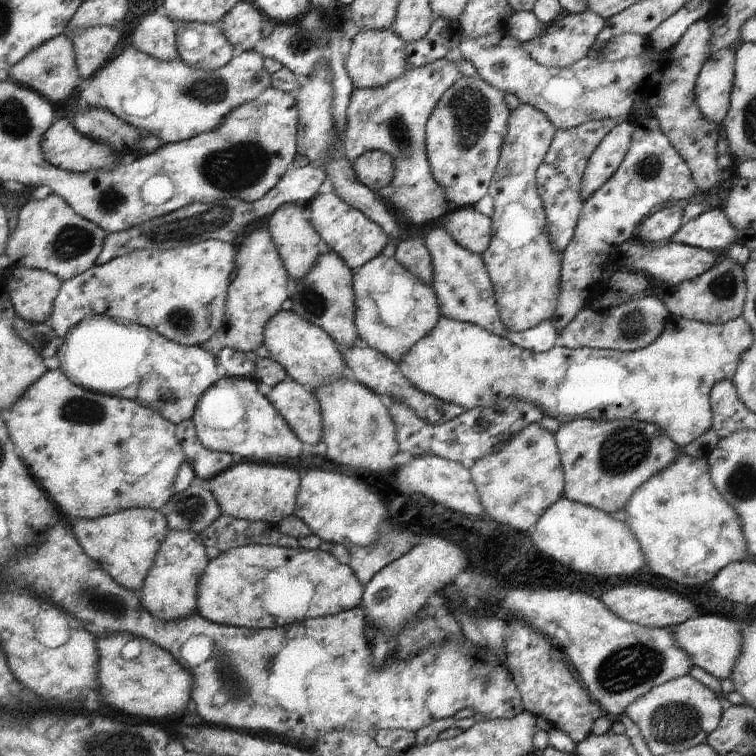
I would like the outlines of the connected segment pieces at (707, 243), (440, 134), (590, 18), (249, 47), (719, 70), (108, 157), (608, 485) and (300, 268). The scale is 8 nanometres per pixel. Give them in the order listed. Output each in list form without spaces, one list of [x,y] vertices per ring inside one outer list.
[[[720,208],[709,209],[696,218],[683,222],[680,230],[669,238],[670,242],[690,245],[710,250],[724,252],[736,243],[737,228],[728,222],[725,212]]]
[[[479,76],[460,77],[438,100],[425,124],[425,150],[434,180],[442,186],[448,202],[459,208],[474,207],[475,203],[488,194],[494,171],[500,162],[503,138],[508,132],[510,110],[504,102],[501,90],[482,80]]]
[[[586,9],[580,14],[563,13],[544,30],[544,34],[540,38],[534,40],[521,41],[522,46],[538,64],[550,68],[568,68],[576,62],[580,62],[592,48],[592,44],[596,42],[596,38],[600,31],[606,26],[606,19],[598,16],[590,9]]]
[[[240,1],[219,23],[230,46],[242,52],[255,50],[262,39],[262,27],[266,19],[252,5]]]
[[[730,48],[712,53],[698,74],[694,88],[694,102],[700,114],[718,126],[730,110],[730,93],[735,77],[734,53]]]
[[[56,119],[54,121],[54,124],[41,137],[41,147],[46,162],[68,172],[80,174],[102,170],[102,168],[110,168],[110,166],[116,166],[116,164],[123,162],[123,159],[130,160],[135,158],[127,155],[127,153],[124,155],[118,154],[118,152],[110,150],[108,146],[102,146],[100,142],[80,134],[73,122],[68,121],[68,119]]]
[[[576,417],[561,423],[555,441],[565,476],[563,496],[603,510],[606,514],[624,510],[638,486],[654,474],[666,470],[678,456],[684,454],[658,426],[626,419],[598,422]]]
[[[285,204],[284,206],[280,206],[268,218],[268,224],[266,224],[291,283],[302,280],[316,266],[316,262],[318,262],[318,258],[321,255],[318,249],[318,244],[321,239],[320,235],[312,226],[312,223],[304,218],[302,212],[304,212],[304,208],[300,208],[300,206]]]

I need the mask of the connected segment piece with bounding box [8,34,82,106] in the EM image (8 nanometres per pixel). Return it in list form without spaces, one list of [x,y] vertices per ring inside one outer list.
[[[65,34],[58,35],[56,38],[44,42],[42,46],[38,46],[36,50],[32,50],[26,58],[22,58],[18,64],[14,64],[8,74],[12,80],[23,84],[22,86],[28,86],[38,94],[45,96],[54,106],[70,98],[69,96],[82,81],[78,74],[78,66],[76,66],[74,46]]]

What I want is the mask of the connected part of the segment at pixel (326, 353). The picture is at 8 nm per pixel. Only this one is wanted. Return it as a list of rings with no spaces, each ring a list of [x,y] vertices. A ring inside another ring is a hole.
[[[281,309],[268,320],[264,326],[263,344],[270,352],[270,358],[284,367],[288,378],[294,379],[310,392],[316,392],[322,382],[330,378],[344,378],[342,367],[346,362],[336,350],[336,343],[319,326],[304,320],[294,311]]]

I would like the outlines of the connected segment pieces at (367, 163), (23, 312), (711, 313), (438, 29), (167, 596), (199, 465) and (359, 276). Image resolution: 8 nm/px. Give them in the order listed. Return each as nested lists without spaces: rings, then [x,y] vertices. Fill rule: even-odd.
[[[364,152],[352,164],[358,182],[361,182],[370,190],[379,191],[381,188],[388,186],[392,176],[394,176],[392,158],[386,152]]]
[[[28,267],[6,268],[6,290],[18,317],[45,323],[63,281],[51,272]]]
[[[730,257],[724,258],[720,264],[692,280],[672,286],[658,283],[655,284],[654,289],[656,298],[674,316],[715,325],[724,324],[742,316],[746,293],[744,267]]]
[[[435,17],[430,30],[422,40],[404,45],[404,58],[408,67],[421,67],[443,59],[450,49],[461,42],[462,34],[458,22]]]
[[[169,530],[138,592],[144,610],[149,610],[152,616],[156,616],[162,622],[188,618],[196,613],[196,588],[208,561],[206,548],[199,534],[191,530]]]
[[[191,419],[175,425],[175,433],[178,434],[178,442],[187,461],[178,468],[178,474],[174,480],[174,488],[178,492],[186,490],[197,481],[214,478],[216,474],[228,470],[230,466],[245,461],[234,454],[212,452],[204,448],[196,436],[195,426]]]
[[[380,254],[366,262],[364,266],[355,269],[353,271],[353,294],[354,322],[360,343],[378,350],[395,363],[399,363],[410,352],[415,342],[426,338],[440,320],[438,298],[436,298],[432,284],[424,284],[422,280],[418,280],[414,274],[396,262],[394,257],[390,258]],[[376,294],[384,296],[384,300],[386,298],[398,300],[400,306],[390,306],[391,312],[394,312],[396,317],[396,326],[384,324],[384,320],[380,318],[382,316],[380,306],[374,300]]]

